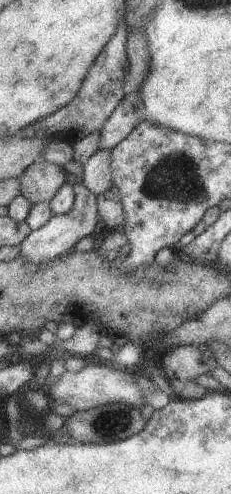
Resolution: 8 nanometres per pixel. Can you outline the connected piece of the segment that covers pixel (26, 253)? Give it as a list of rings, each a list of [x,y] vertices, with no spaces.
[[[76,181],[73,182],[75,192],[75,203],[71,211],[67,211],[65,215],[53,216],[45,225],[42,225],[35,231],[25,237],[20,243],[20,255],[23,259],[31,261],[31,263],[43,263],[51,261],[55,257],[65,255],[69,249],[73,248],[83,237],[87,235],[95,235],[102,227],[101,220],[98,213],[98,205],[96,202],[96,195],[93,195],[85,184]]]

